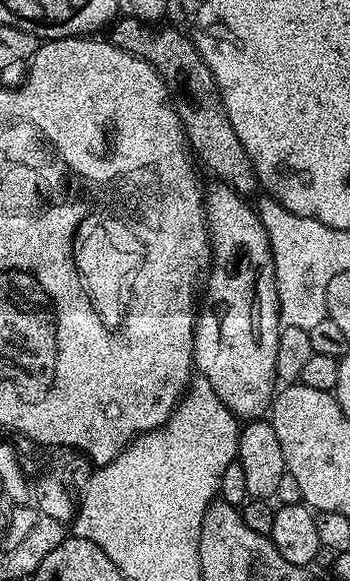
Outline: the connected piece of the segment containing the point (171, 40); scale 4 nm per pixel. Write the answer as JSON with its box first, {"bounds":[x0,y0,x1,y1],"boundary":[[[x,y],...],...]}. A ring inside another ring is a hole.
{"bounds":[108,16,259,196],"boundary":[[[122,16],[109,27],[108,41],[116,48],[127,50],[152,63],[158,69],[158,74],[166,81],[174,110],[180,116],[182,129],[186,132],[189,149],[196,155],[197,161],[202,161],[218,177],[215,179],[219,183],[231,186],[238,194],[250,196],[253,190],[259,189],[254,161],[248,156],[248,152],[244,152],[244,146],[240,144],[232,128],[232,120],[228,120],[224,100],[212,76],[212,68],[208,68],[204,56],[200,56],[189,33],[181,34],[176,27],[166,25],[142,22],[133,16]]]}

